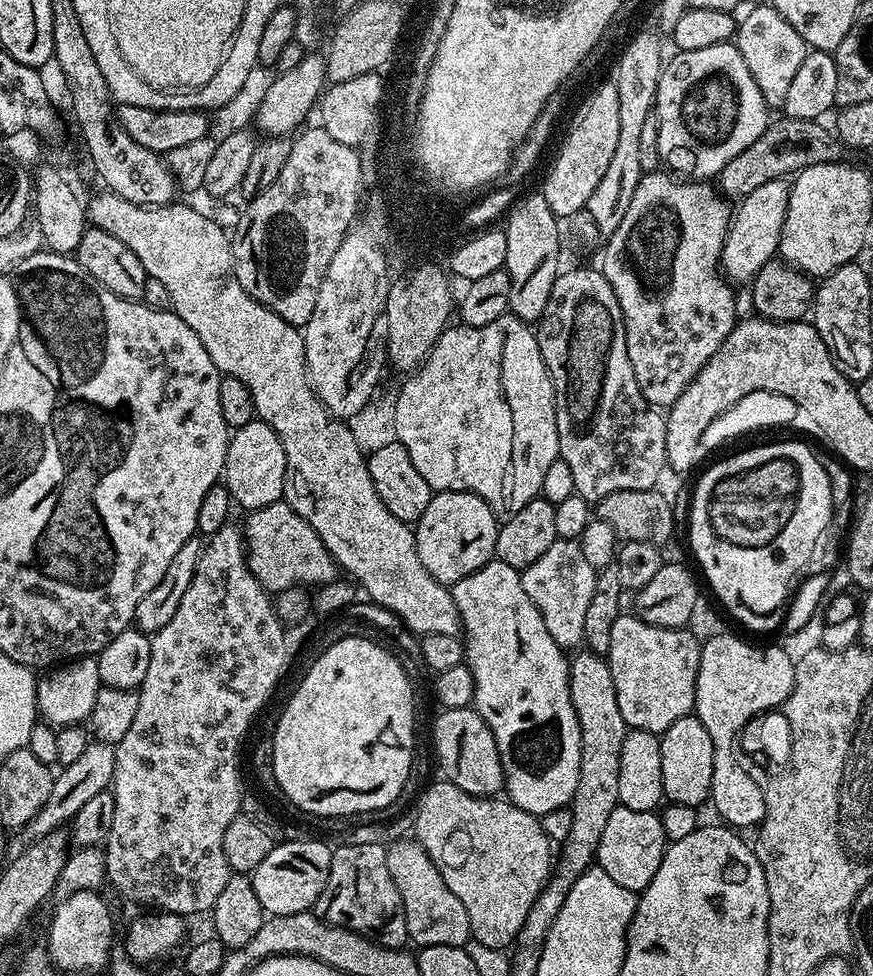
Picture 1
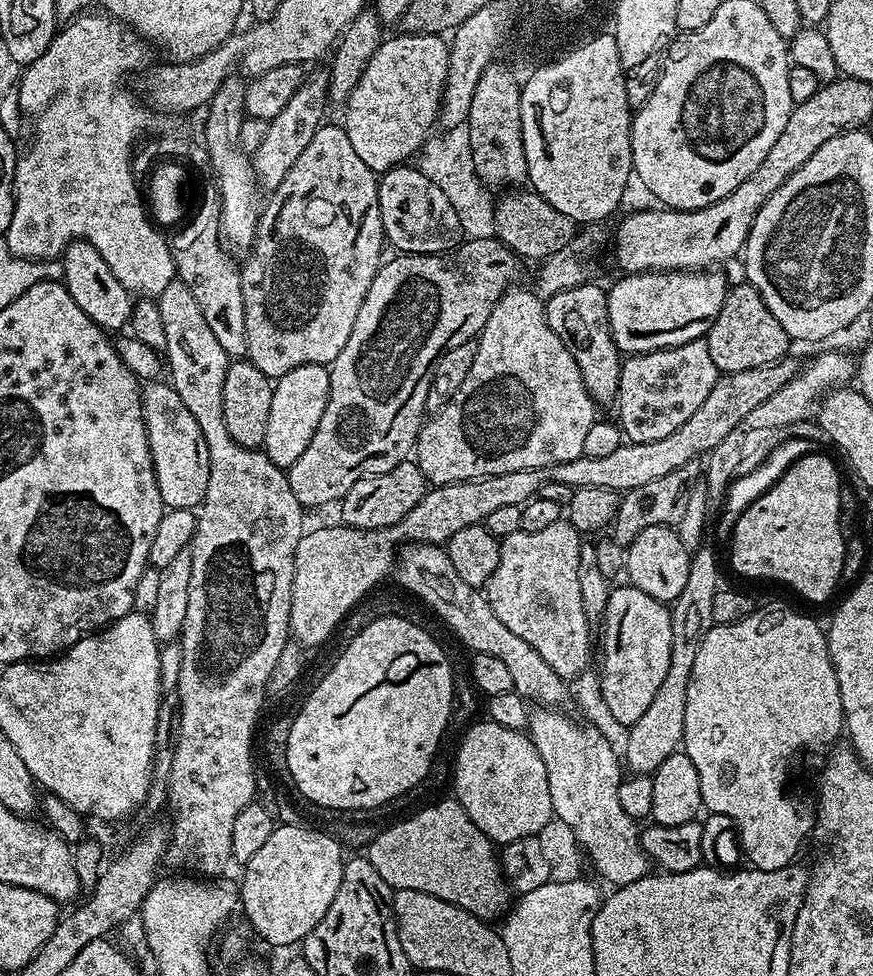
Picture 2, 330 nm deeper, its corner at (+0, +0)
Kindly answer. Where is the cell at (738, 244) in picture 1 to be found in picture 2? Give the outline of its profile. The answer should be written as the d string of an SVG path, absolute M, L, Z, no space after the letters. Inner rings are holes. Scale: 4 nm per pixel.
M723 271L638 272L621 275L621 280L613 288L607 289L608 321L616 347L621 353L635 354L673 348L686 342L705 339L714 318L718 318L718 310L722 310L722 302L726 302L726 294L730 287L730 280L720 272Z

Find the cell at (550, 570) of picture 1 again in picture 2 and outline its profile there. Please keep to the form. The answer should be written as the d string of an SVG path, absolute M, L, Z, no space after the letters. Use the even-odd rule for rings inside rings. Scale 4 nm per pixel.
M564 518L543 530L505 536L500 540L498 566L486 585L486 595L494 614L498 614L498 622L530 642L551 668L560 668L562 584L578 584L581 543L581 533Z

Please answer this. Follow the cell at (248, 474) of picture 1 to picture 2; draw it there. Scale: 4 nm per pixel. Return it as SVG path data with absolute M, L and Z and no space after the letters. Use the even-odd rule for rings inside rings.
M323 364L298 366L290 370L290 374L279 376L272 386L270 418L266 421L266 438L262 449L270 458L270 462L285 470L294 462L298 462L302 450L310 446L310 438L314 438L318 422L322 422L322 410L326 410L329 394L330 378L328 368Z

